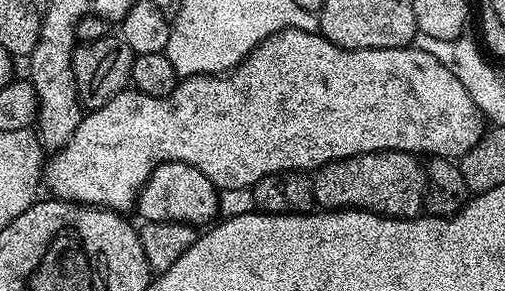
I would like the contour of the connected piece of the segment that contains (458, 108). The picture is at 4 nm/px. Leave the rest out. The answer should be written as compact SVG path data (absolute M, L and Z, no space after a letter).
M281 30L268 40L264 40L253 50L249 56L235 70L223 75L220 74L197 74L192 78L184 78L179 81L177 88L163 98L156 96L144 96L139 90L127 88L121 90L104 108L83 113L76 132L72 132L72 140L64 144L60 151L51 153L44 166L44 186L50 189L53 197L63 199L67 202L76 202L84 206L104 206L108 210L119 212L130 212L135 209L138 201L138 192L152 176L152 172L162 162L183 162L192 164L192 168L200 168L208 180L218 187L219 191L224 189L244 189L254 187L257 182L264 180L269 174L279 174L285 170L300 170L303 172L316 172L321 166L327 166L329 162L344 160L352 156L360 156L368 152L380 152L381 150L399 150L405 154L423 156L428 154L433 158L447 158L460 160L472 148L476 148L478 141L488 129L487 123L482 117L480 108L468 96L464 84L436 60L428 52L421 48L388 48L387 50L345 50L328 39L322 37L321 33L312 30Z

